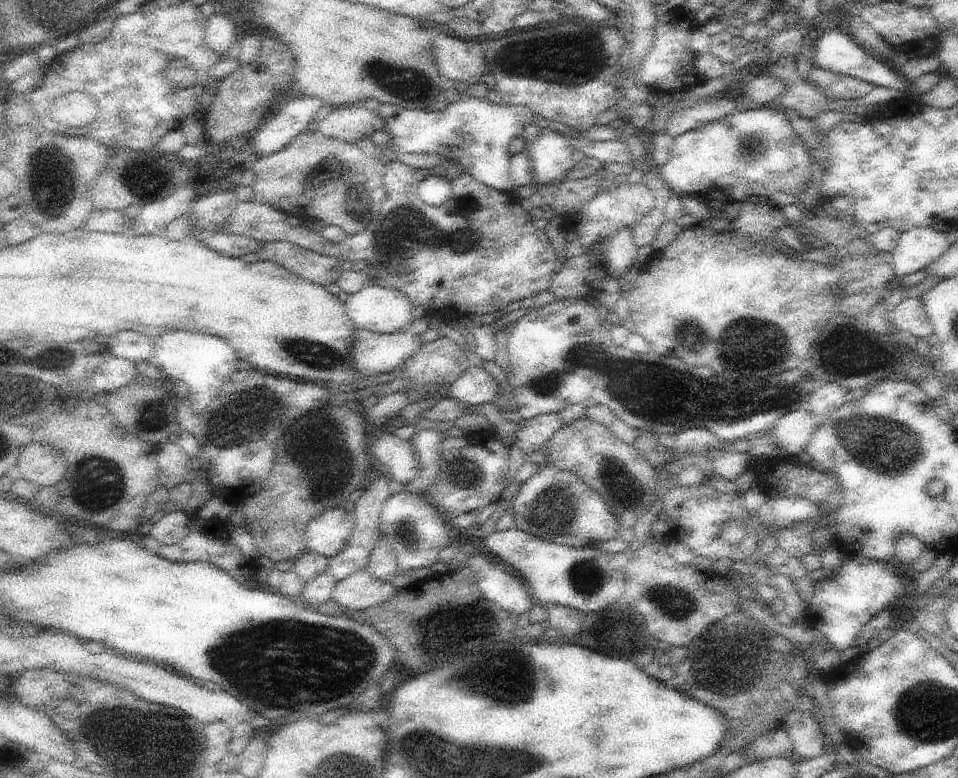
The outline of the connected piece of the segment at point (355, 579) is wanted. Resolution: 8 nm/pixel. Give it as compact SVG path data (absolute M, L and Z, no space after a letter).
M364 569L338 581L333 599L345 609L361 611L387 603L397 591L391 582L380 580Z

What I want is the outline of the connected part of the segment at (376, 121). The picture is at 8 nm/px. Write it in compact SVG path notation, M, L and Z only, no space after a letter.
M342 105L337 106L319 122L319 131L327 137L362 144L374 132L384 130L385 126L384 119L376 110Z

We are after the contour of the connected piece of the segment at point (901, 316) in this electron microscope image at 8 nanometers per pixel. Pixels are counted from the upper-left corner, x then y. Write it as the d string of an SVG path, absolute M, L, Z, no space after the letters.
M909 296L890 311L891 321L904 334L925 339L933 333L933 326L926 314L924 301L919 296Z

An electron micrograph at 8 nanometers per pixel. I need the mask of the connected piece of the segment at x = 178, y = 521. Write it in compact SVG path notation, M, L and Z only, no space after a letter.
M185 512L166 513L161 520L153 523L149 536L152 545L175 545L182 542L188 536L190 521L191 519Z

